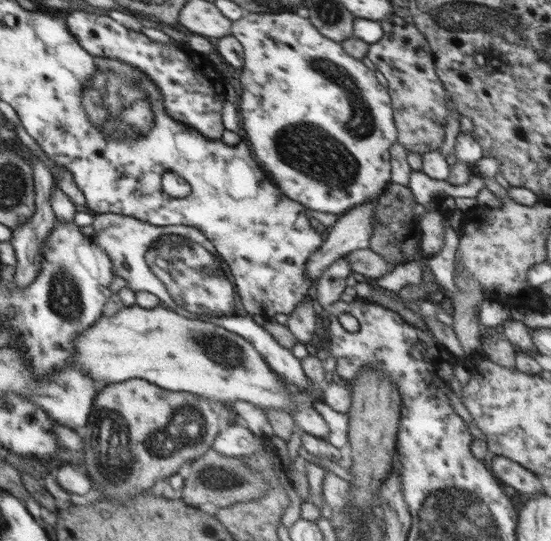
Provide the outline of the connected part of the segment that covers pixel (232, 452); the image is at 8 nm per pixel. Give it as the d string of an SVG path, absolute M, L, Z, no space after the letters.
M235 423L219 432L211 444L222 456L243 457L264 449L263 439L254 435L244 423Z

